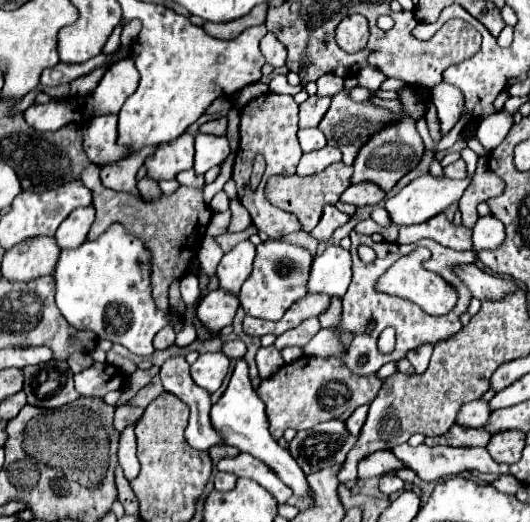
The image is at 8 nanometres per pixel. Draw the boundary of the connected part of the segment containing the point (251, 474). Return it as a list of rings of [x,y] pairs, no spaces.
[[[240,453],[234,459],[222,459],[216,463],[218,471],[226,471],[226,473],[234,473],[236,477],[248,477],[258,481],[264,489],[268,489],[278,503],[286,503],[292,497],[292,489],[260,459],[248,455],[248,453]]]

